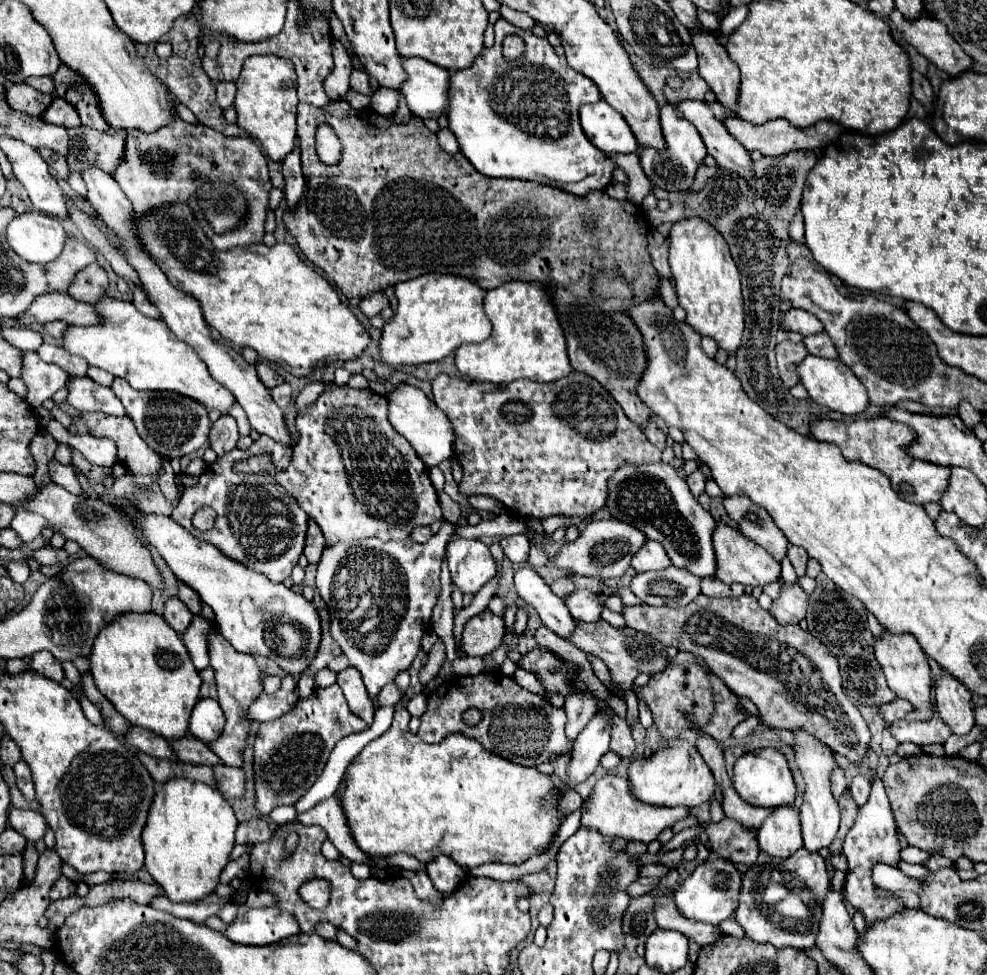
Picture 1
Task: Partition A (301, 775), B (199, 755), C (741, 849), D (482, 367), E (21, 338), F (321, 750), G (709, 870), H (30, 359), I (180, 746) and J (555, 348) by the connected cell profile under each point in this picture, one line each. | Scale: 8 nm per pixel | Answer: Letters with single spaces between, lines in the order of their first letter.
A F
B I
C
D J
E
G
H

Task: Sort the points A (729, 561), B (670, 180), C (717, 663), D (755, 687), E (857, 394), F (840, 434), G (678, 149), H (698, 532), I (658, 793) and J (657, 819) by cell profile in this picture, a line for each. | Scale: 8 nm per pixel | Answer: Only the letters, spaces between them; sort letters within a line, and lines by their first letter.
A
B G
C D
E
F
H
I
J

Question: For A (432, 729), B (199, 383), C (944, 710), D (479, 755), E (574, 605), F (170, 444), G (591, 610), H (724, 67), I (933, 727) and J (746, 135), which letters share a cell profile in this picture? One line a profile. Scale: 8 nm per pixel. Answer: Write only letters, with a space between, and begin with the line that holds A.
A
B
C
D
E G
F
H
I
J

